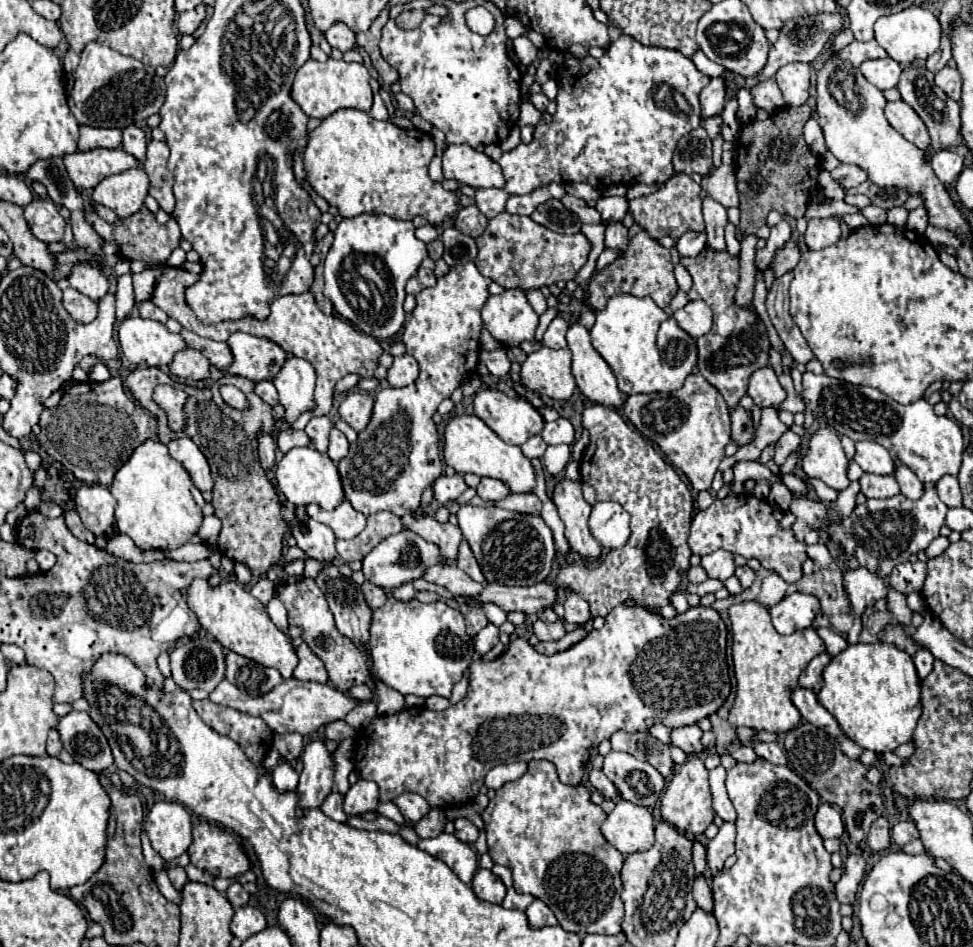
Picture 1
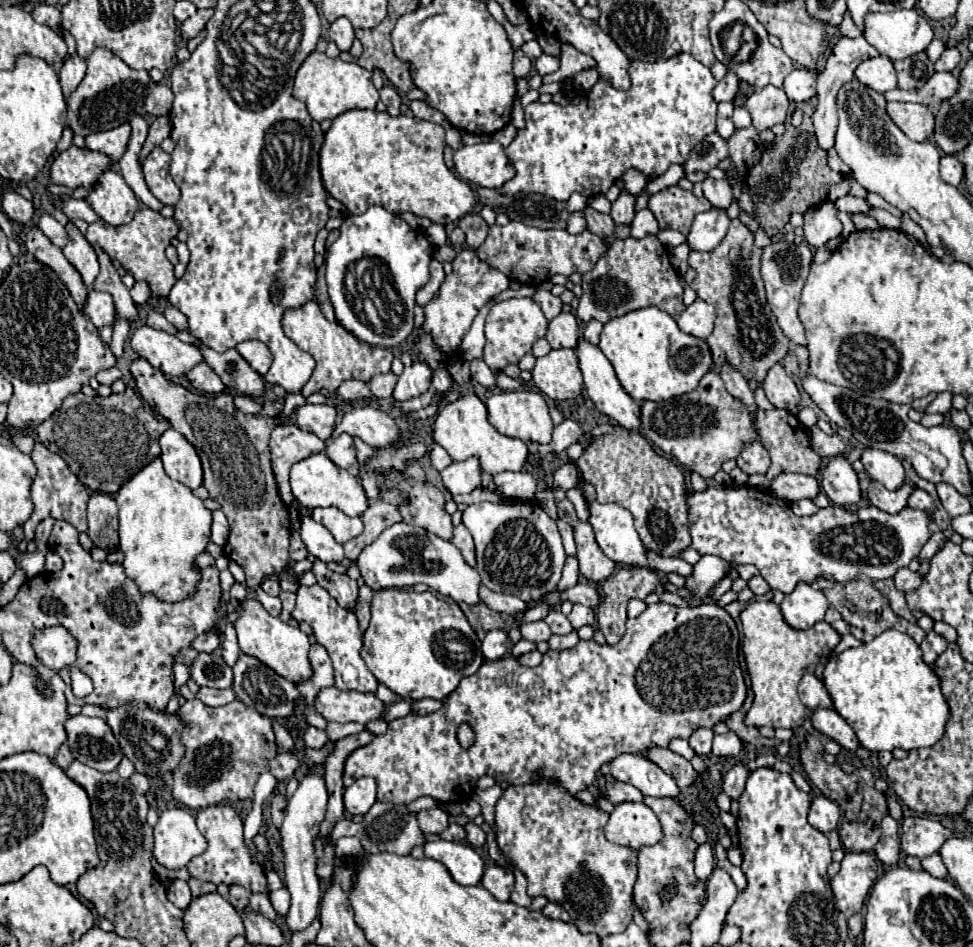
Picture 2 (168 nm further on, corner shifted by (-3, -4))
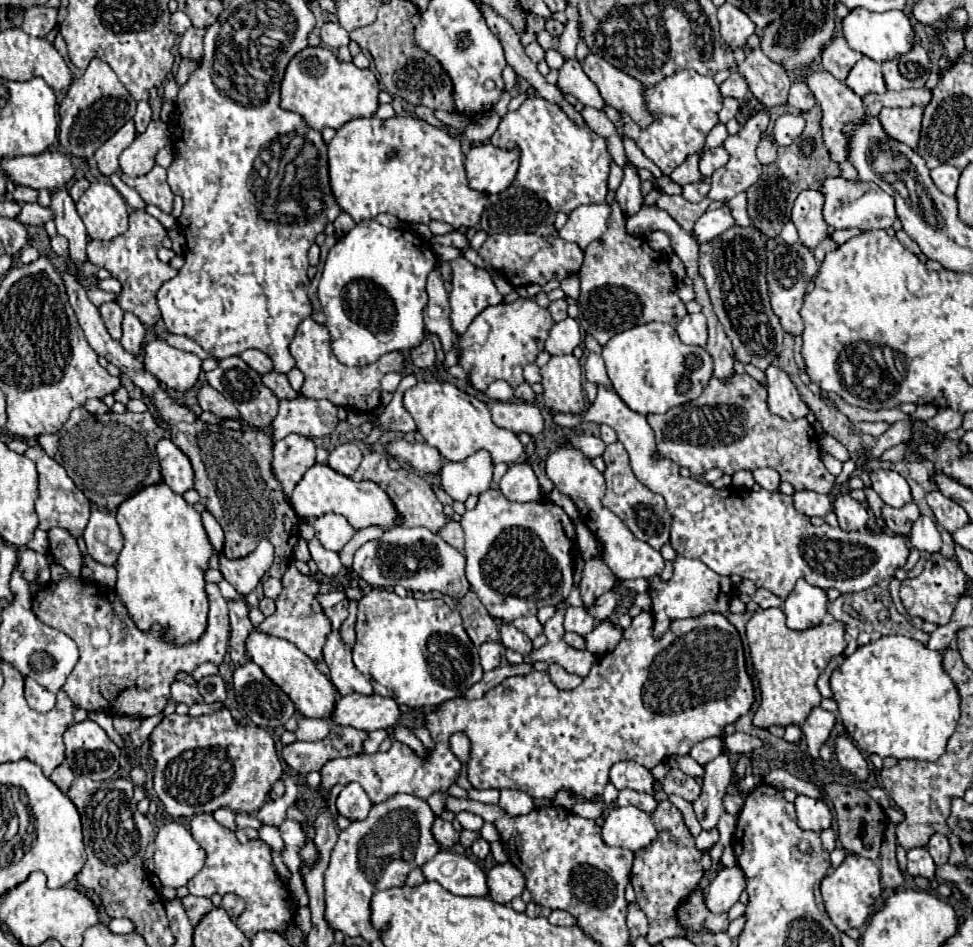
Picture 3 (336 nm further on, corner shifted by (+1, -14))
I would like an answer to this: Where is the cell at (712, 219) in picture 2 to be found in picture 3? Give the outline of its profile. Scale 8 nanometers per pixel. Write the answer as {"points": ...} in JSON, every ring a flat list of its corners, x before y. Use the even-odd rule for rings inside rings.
{"points":[[722,204,716,210,706,210,698,222,694,224,694,234,698,244,702,242,710,242,712,238,716,238,718,234,722,234,724,230,728,230,730,226,734,226,734,216,732,210,728,208,728,204]]}

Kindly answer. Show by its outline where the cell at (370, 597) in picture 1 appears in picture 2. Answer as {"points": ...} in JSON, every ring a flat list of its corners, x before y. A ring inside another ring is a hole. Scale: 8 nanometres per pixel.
{"points":[[362,586,360,588,360,596,358,596,358,602,356,602,356,618,358,618,358,624,360,624,362,630,366,630,368,622,370,622,372,594,374,594,374,590,370,586]]}

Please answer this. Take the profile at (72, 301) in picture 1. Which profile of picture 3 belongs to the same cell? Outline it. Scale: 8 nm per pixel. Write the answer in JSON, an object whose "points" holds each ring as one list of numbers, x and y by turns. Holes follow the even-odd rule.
{"points":[[106,302,100,306,100,314,104,318,104,324,110,332,110,336,114,340,120,340,122,336,122,318,124,318,124,310,116,304,116,302]]}

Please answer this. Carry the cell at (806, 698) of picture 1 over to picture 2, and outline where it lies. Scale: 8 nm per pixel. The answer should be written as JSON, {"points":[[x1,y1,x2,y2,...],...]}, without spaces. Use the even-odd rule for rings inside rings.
{"points":[[834,708,832,710,816,710,816,714,812,714,810,720,818,732,836,740,842,748,846,748,846,750,858,748,858,738,854,734,854,730,846,724,846,720]]}

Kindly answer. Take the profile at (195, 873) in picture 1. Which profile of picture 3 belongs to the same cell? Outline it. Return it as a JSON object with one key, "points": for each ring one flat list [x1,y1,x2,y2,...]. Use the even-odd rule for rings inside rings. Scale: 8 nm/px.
{"points":[[188,894,186,898,182,898,182,906,184,906,184,910,186,910,192,926,200,924,200,920,214,908,212,902,210,902,210,898,198,898,198,896,192,896,192,894]]}

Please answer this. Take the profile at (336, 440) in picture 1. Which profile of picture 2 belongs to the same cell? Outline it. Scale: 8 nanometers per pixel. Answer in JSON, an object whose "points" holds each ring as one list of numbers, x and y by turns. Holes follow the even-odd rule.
{"points":[[340,434,336,438,332,438,328,444,328,458,340,466,340,468,350,468,356,464,356,448,352,444,352,436,348,434]]}

